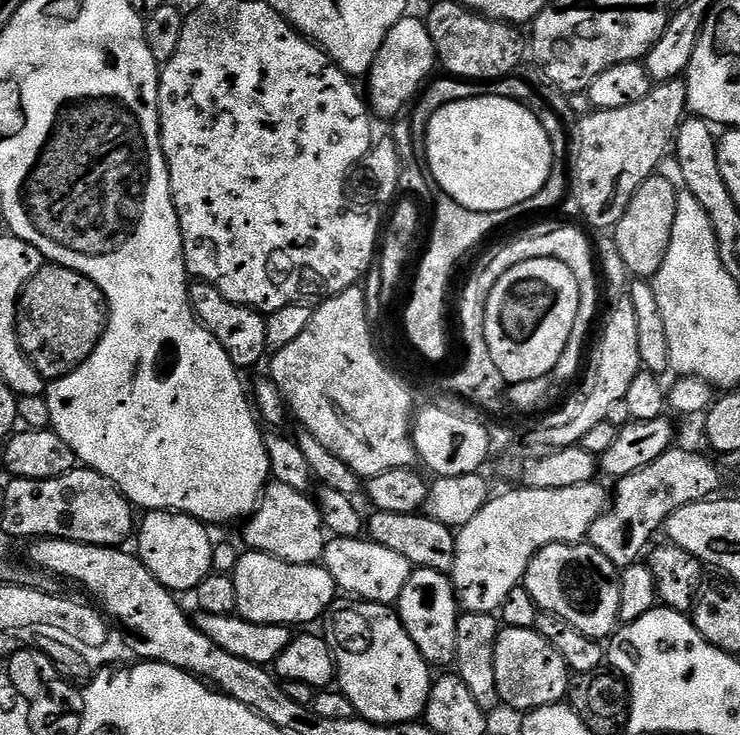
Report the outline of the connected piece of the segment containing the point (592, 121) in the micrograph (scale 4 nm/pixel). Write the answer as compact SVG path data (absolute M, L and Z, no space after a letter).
M687 79L653 83L642 102L618 110L589 111L589 116L582 117L576 129L571 129L570 196L576 199L589 229L615 229L638 186L657 175L660 163L669 155L687 108Z

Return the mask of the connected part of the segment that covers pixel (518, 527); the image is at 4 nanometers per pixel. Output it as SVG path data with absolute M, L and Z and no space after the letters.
M599 483L583 484L582 486L566 486L566 490L538 490L537 488L513 487L513 492L504 492L501 496L493 495L456 532L456 549L452 562L450 579L456 591L457 605L464 612L499 613L502 602L510 590L521 587L528 563L551 544L574 544L587 537L588 530L606 507L606 492L599 488Z

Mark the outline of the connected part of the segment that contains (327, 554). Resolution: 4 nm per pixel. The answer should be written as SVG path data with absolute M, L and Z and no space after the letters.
M361 537L329 539L325 543L321 561L341 591L346 590L348 592L345 593L349 595L389 606L399 601L402 590L414 570L414 566L394 550L378 546L371 539Z

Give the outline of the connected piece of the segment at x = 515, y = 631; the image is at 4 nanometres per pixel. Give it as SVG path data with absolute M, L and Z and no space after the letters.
M501 627L494 646L494 682L498 686L500 704L517 708L520 714L559 704L568 695L570 673L562 654L535 628Z

